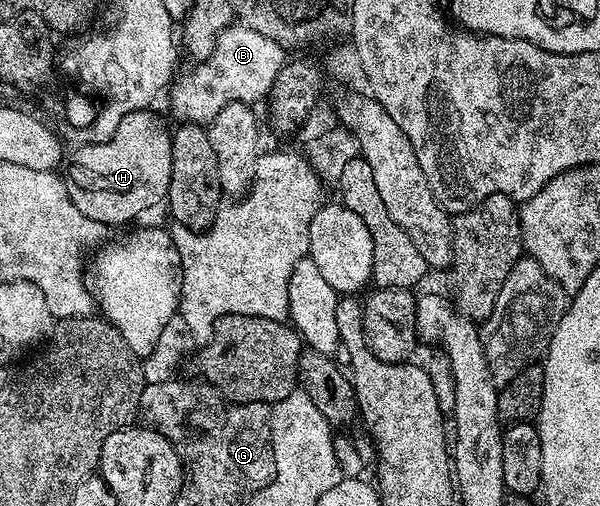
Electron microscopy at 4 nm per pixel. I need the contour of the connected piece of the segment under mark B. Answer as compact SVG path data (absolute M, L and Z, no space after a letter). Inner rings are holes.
M233 22L216 39L216 45L206 59L192 66L196 68L190 69L185 76L175 77L167 93L168 104L177 121L207 125L216 117L218 110L230 102L252 104L256 100L263 101L285 62L286 52L281 45L258 34L258 30Z

